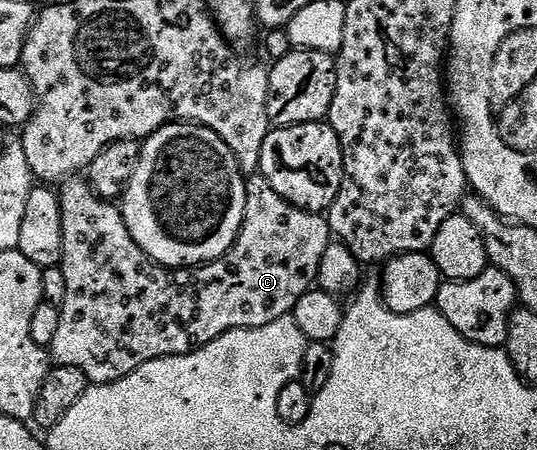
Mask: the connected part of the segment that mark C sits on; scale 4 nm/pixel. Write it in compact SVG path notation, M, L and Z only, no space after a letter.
M259 174L249 175L246 186L246 210L244 211L244 221L240 227L238 238L230 246L230 250L222 258L211 260L209 264L202 264L194 268L166 268L162 264L154 264L148 256L130 238L130 230L126 230L123 211L115 203L103 200L97 192L92 189L87 179L68 180L64 184L64 189L59 189L60 205L62 206L62 258L58 267L62 274L66 274L66 298L60 305L60 317L58 318L58 331L50 349L50 356L56 364L62 366L74 366L86 374L86 378L92 384L109 384L118 382L126 378L138 366L142 366L151 360L166 358L167 356L185 356L194 351L195 348L206 346L214 342L222 334L232 332L235 328L257 328L266 326L266 322L274 322L278 318L291 314L298 298L306 294L316 284L318 266L322 266L322 254L326 254L326 246L333 243L334 237L327 219L319 212L307 212L301 208L296 208L286 198L282 198L269 186L266 178Z

